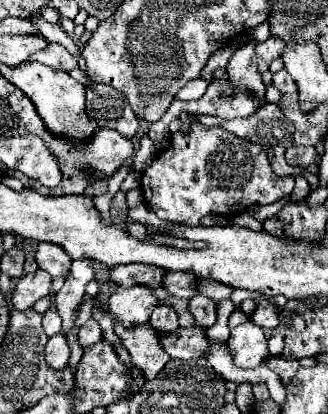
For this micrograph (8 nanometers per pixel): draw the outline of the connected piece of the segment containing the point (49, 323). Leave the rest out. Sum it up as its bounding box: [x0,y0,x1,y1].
[43,307,61,337]

